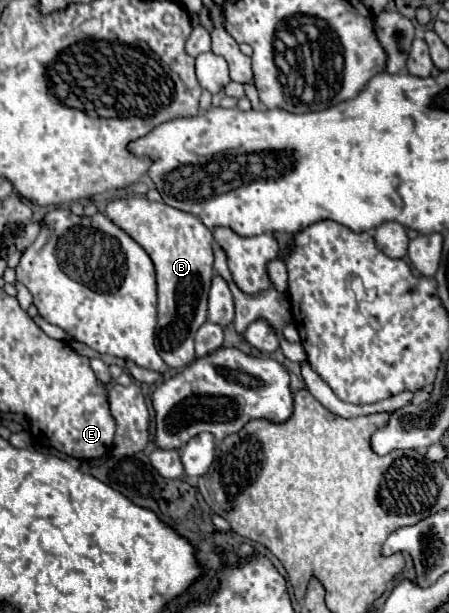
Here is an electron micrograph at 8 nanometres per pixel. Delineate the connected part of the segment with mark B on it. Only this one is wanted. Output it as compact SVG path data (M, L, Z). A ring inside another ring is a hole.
M137 195L111 201L105 215L151 257L157 271L159 295L157 351L171 369L187 367L195 361L195 331L207 321L207 293L213 277L213 233L197 215Z

